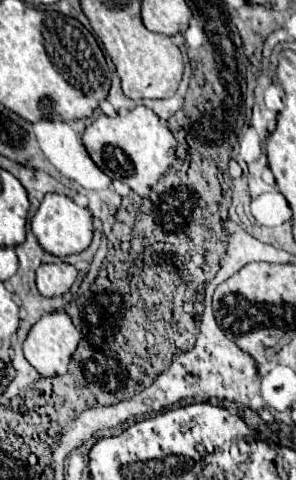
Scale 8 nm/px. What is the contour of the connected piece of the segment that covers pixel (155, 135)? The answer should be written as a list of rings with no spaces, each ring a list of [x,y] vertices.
[[[106,97],[99,103],[99,108],[103,114],[93,119],[83,133],[83,143],[87,147],[87,153],[91,155],[95,165],[111,179],[119,179],[127,183],[137,195],[147,197],[151,185],[155,185],[159,177],[175,161],[177,141],[173,133],[145,105],[133,103],[132,109],[115,109]]]

